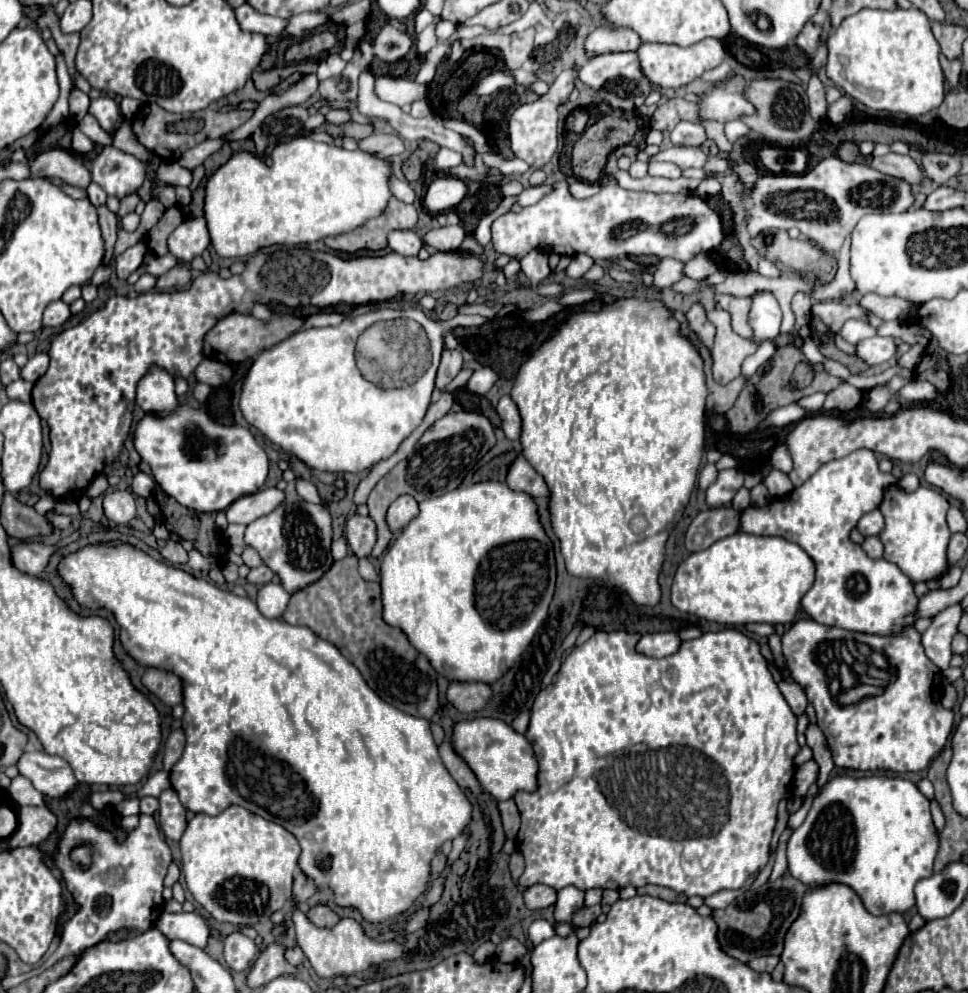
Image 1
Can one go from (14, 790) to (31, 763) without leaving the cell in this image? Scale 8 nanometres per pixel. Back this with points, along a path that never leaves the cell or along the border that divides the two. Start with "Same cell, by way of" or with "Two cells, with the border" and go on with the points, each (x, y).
Two cells, with the border (19, 775), (28, 778), (31, 784), (41, 794), (44, 794), (48, 800)

